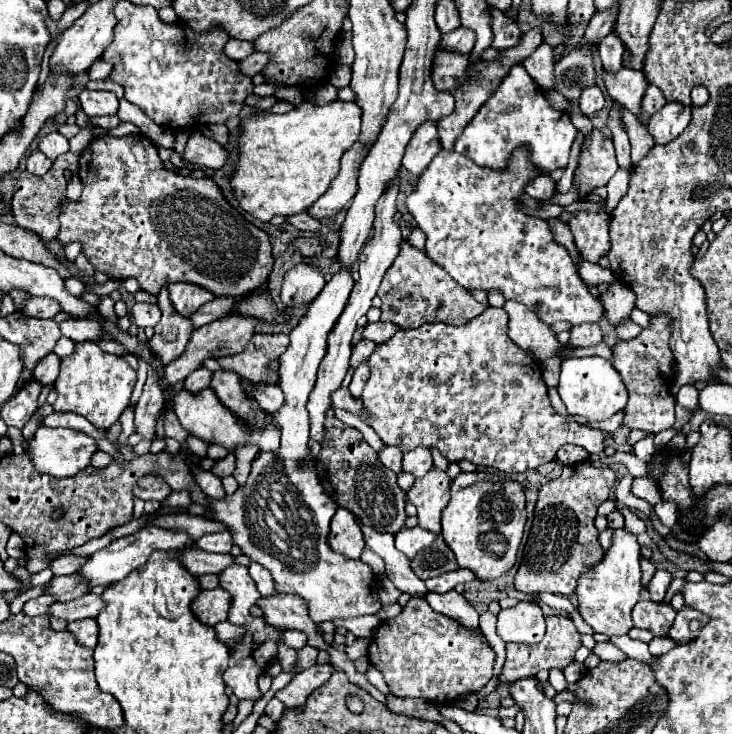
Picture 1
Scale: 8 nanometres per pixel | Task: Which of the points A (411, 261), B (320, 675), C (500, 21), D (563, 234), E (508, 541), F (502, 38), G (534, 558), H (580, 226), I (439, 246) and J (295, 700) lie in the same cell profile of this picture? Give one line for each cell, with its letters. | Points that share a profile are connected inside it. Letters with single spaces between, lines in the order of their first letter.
A
B J
C F
D
E
G
H
I

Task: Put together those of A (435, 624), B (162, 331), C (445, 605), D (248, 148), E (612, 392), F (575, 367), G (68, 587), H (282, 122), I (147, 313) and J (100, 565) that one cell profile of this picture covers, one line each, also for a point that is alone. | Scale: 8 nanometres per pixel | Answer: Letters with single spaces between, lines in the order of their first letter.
A
B
C
D H
E F
G
I
J

